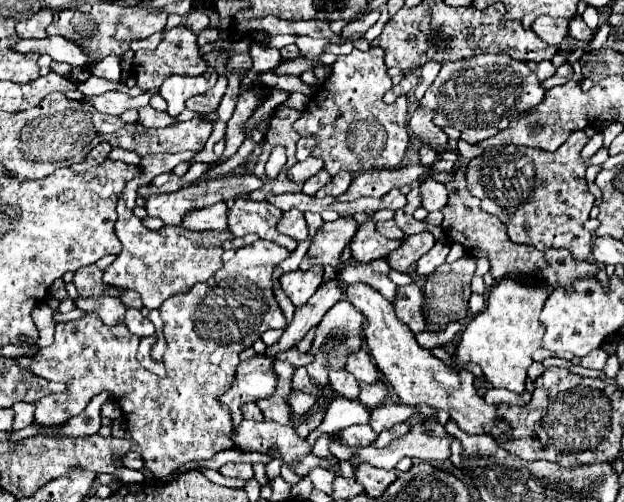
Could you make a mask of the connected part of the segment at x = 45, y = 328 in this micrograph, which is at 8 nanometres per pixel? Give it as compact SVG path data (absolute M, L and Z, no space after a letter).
M39 304L35 310L33 310L33 320L37 324L37 330L39 330L39 342L37 346L45 348L54 341L54 328L57 326L55 318L53 318L53 310L47 310L49 306L47 304Z

